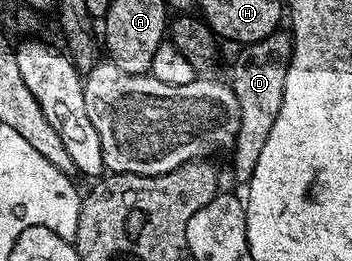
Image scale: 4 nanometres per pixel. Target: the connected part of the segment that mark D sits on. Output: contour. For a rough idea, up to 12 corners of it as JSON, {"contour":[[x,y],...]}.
{"contour":[[293,38],[244,46],[233,65],[233,177],[259,163],[283,103]]}

